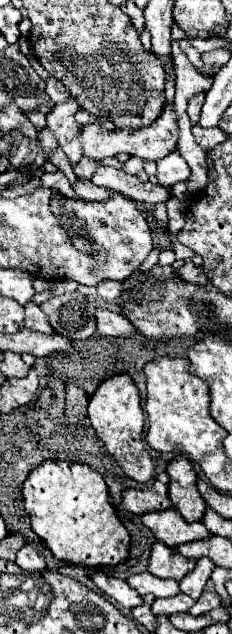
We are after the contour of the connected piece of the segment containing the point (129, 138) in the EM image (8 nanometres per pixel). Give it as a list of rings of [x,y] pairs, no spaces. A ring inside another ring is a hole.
[[[171,70],[171,78],[167,78],[167,86],[165,86],[165,96],[167,96],[167,104],[161,112],[161,116],[147,126],[147,130],[117,130],[117,132],[107,132],[101,130],[97,124],[85,124],[81,128],[79,140],[83,144],[83,156],[89,158],[107,158],[107,156],[115,156],[119,152],[125,152],[129,156],[139,156],[143,160],[159,160],[165,158],[167,154],[171,154],[177,148],[177,140],[179,140],[179,124],[177,124],[177,114],[175,114],[175,104],[173,104],[173,94],[175,94],[175,76]]]

